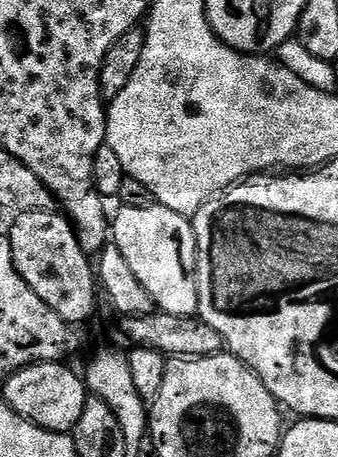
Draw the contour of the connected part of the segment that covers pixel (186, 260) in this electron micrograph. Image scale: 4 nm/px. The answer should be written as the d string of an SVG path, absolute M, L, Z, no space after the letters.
M160 205L147 209L121 207L118 212L111 219L112 246L123 253L139 285L151 293L154 308L175 317L196 316L199 297L195 275L197 250L192 222L186 216Z

